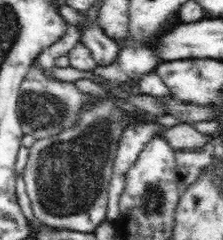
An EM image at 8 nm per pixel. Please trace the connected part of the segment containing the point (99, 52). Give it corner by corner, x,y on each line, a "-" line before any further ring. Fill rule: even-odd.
89,25
83,32
81,42
89,49
99,66
109,66
116,62
119,56
119,41
109,39
99,26

